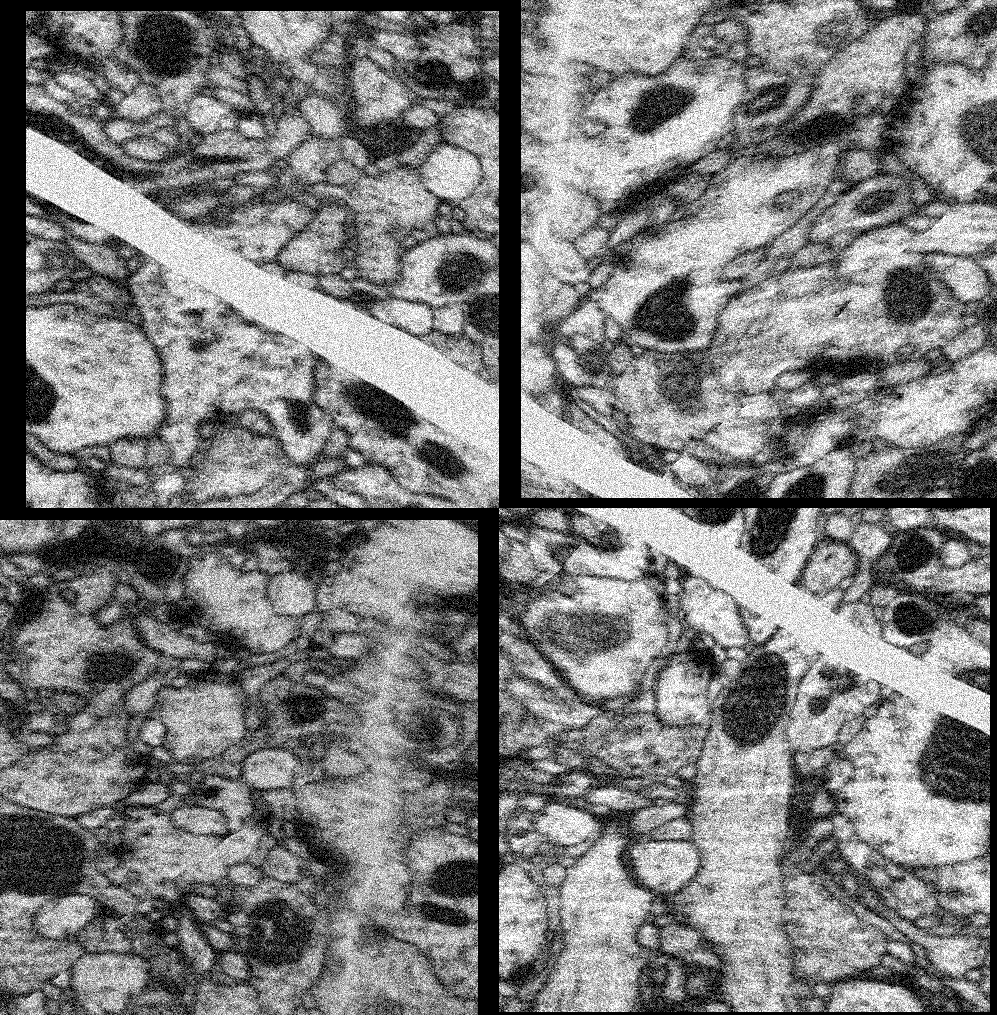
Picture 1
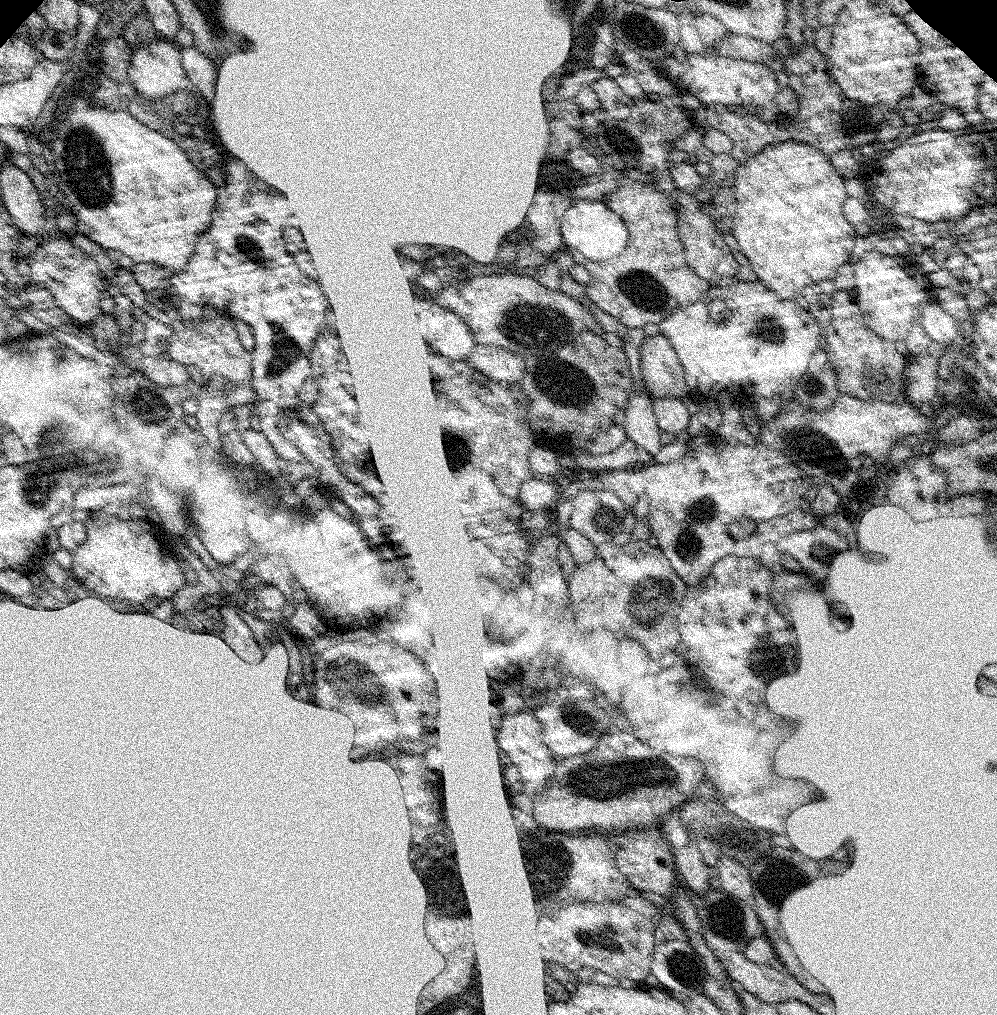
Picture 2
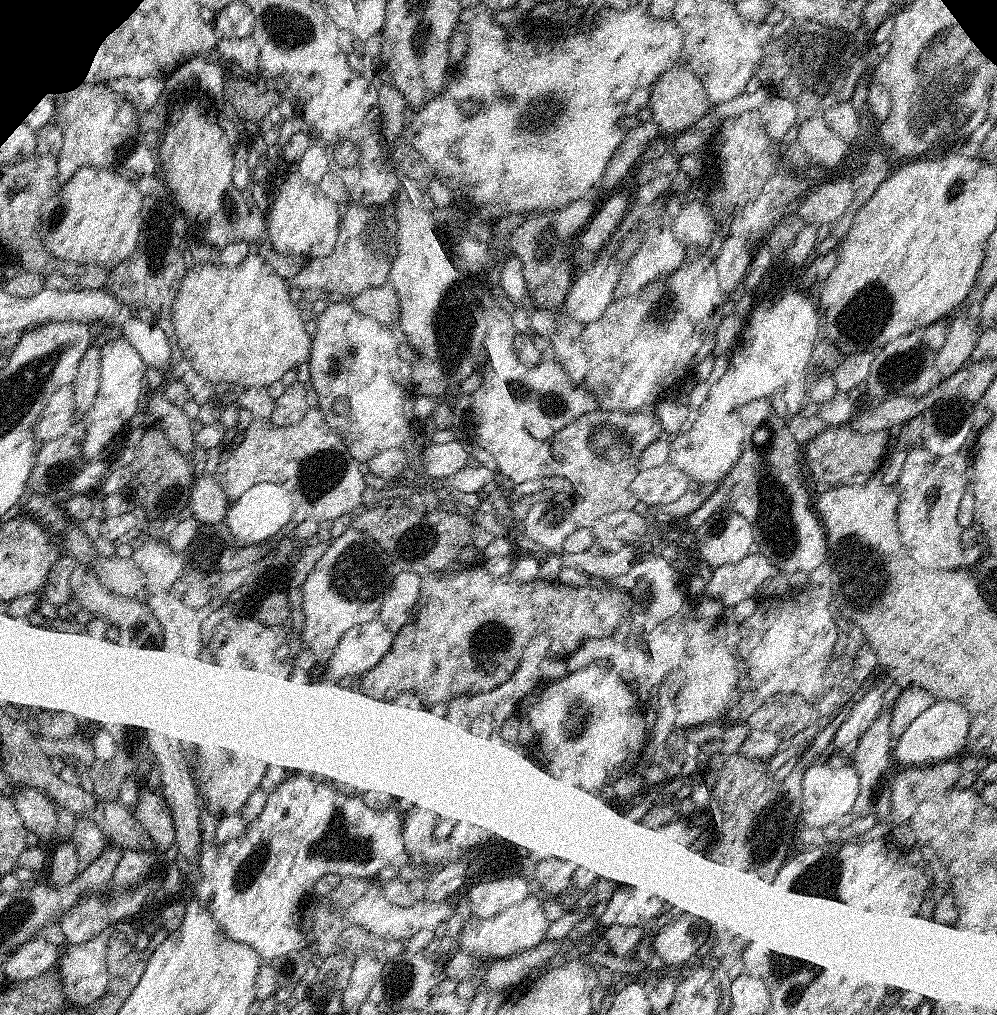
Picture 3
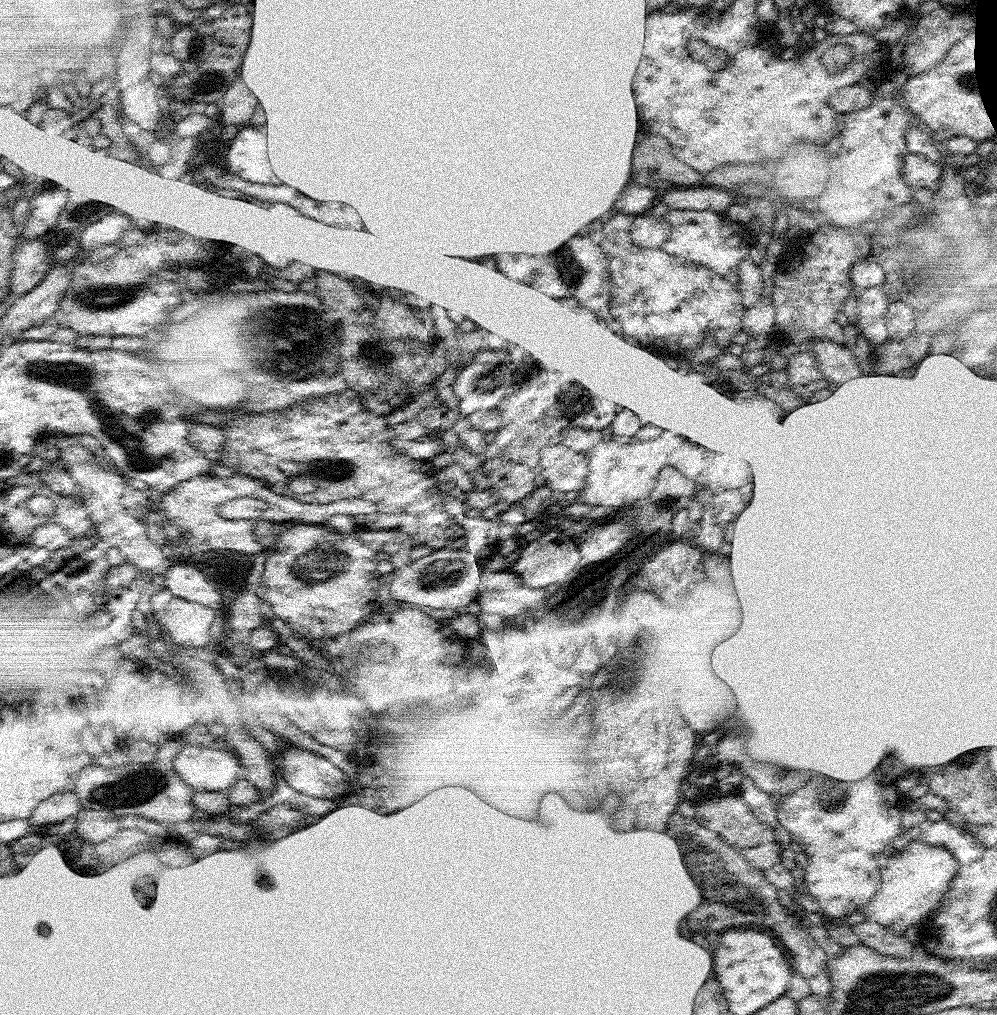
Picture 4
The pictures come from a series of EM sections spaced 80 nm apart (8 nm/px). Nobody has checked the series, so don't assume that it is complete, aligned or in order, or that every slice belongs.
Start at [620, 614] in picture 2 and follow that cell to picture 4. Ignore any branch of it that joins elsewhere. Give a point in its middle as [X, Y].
[537, 411]

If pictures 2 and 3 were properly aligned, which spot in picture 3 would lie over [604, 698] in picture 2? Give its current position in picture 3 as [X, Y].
[697, 503]

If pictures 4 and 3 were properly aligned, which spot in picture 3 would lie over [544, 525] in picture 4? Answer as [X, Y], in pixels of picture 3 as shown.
[691, 527]

